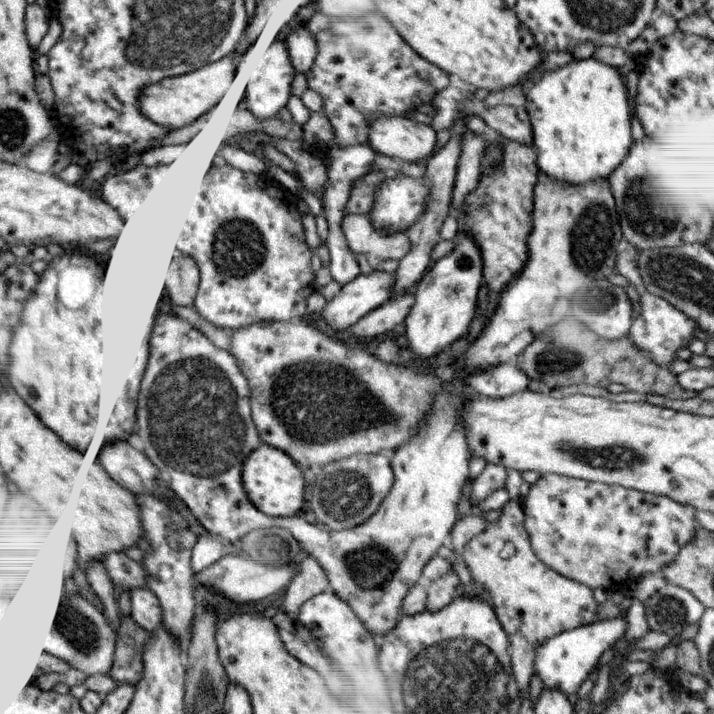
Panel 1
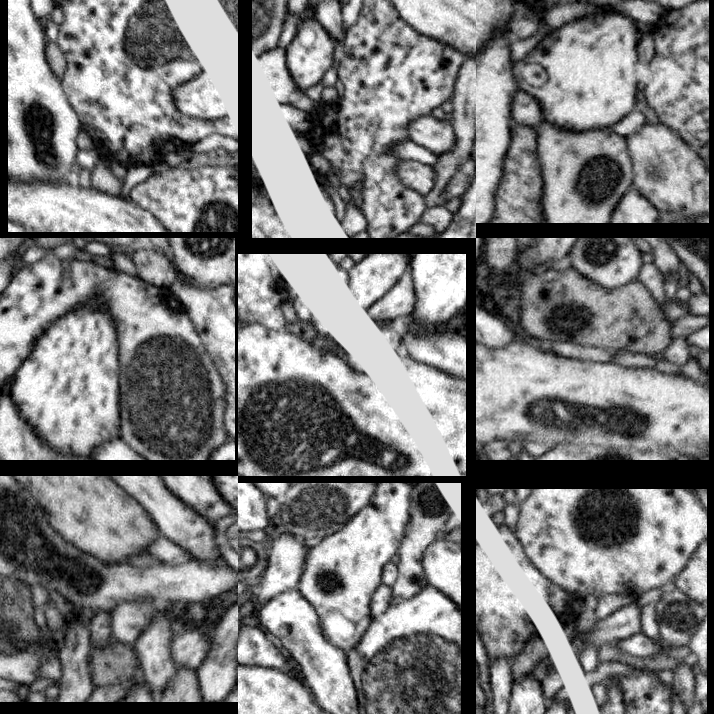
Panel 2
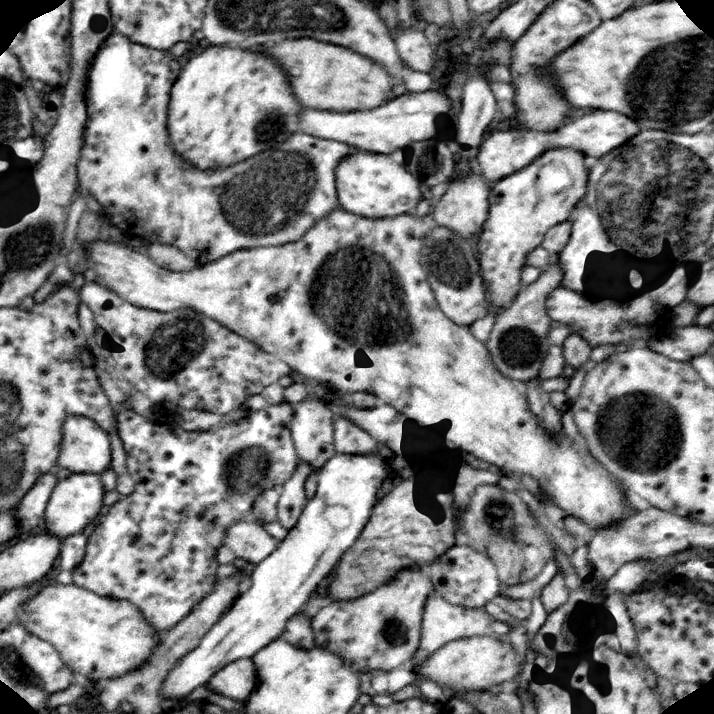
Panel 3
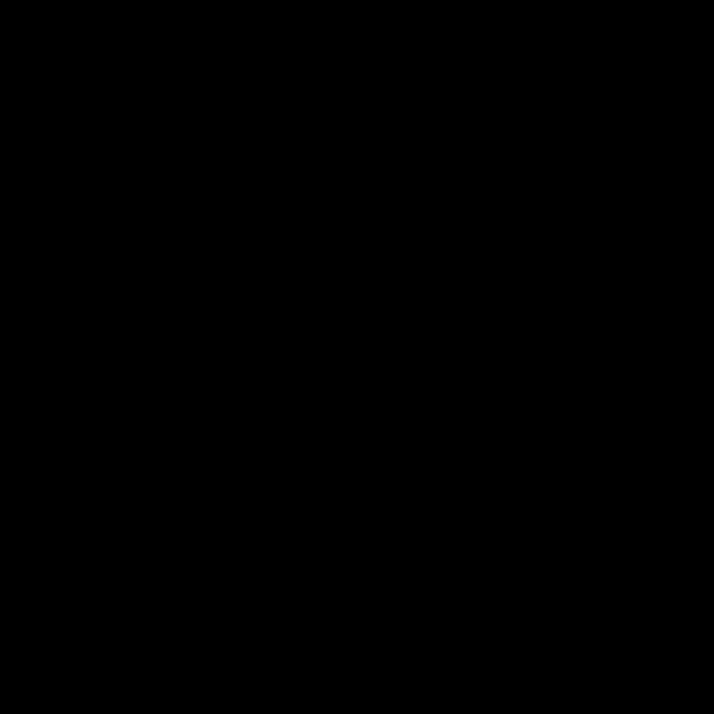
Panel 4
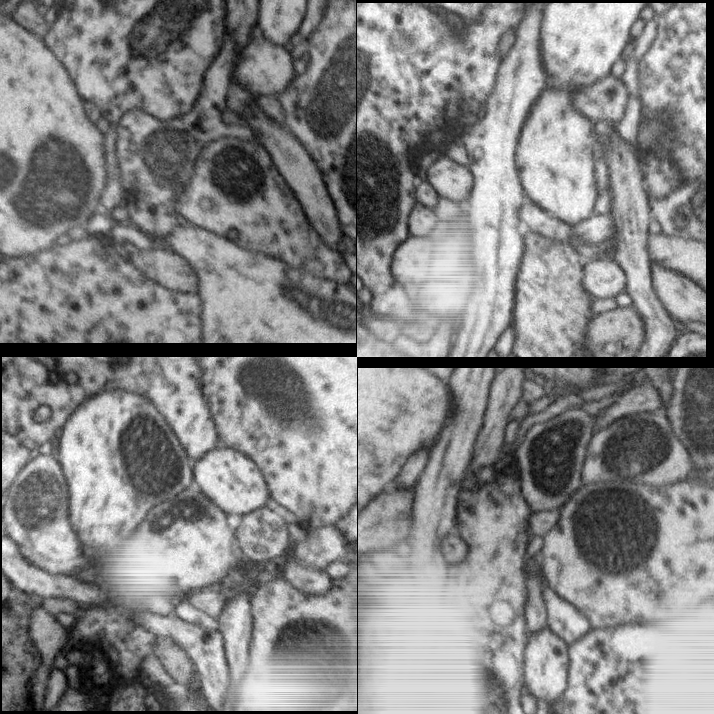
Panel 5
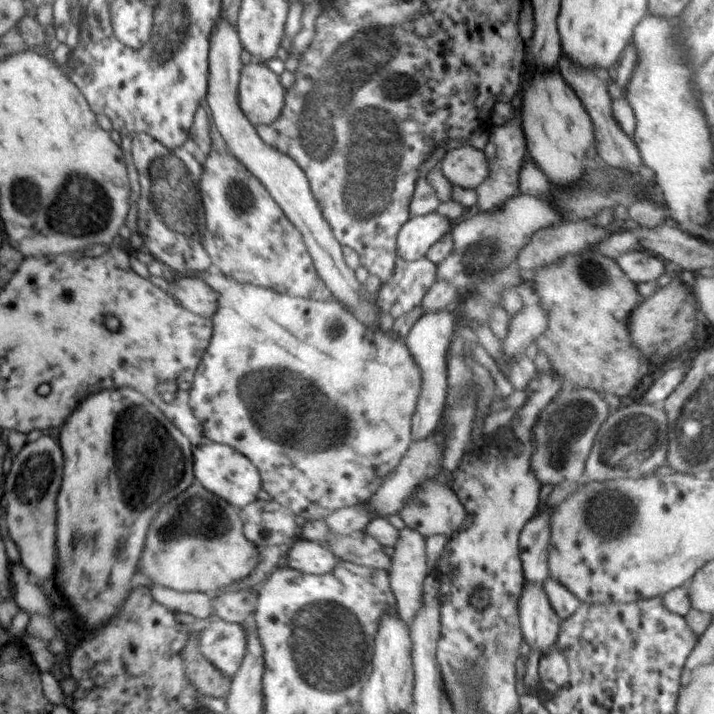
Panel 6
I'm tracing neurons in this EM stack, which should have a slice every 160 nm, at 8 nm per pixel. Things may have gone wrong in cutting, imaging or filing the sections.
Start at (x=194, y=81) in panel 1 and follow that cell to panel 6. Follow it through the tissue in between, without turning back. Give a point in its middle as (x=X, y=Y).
(x=261, y=91)

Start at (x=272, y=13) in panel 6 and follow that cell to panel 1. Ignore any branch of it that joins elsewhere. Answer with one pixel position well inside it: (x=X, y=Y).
(x=268, y=74)

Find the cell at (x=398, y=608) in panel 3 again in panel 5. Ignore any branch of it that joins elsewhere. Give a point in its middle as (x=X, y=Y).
(x=557, y=154)

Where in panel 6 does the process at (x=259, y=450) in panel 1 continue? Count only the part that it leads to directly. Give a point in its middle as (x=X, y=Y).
(x=223, y=470)

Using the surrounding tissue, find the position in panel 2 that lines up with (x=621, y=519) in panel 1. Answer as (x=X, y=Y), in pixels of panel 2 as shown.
(x=614, y=517)

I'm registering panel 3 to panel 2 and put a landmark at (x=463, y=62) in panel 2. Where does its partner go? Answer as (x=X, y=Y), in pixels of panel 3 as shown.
(x=190, y=611)

